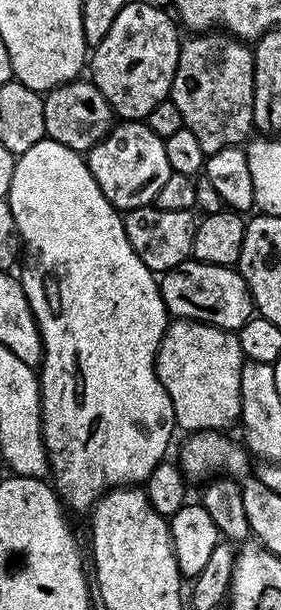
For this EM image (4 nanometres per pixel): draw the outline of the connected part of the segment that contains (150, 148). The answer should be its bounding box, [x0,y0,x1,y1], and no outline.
[86,120,173,210]

